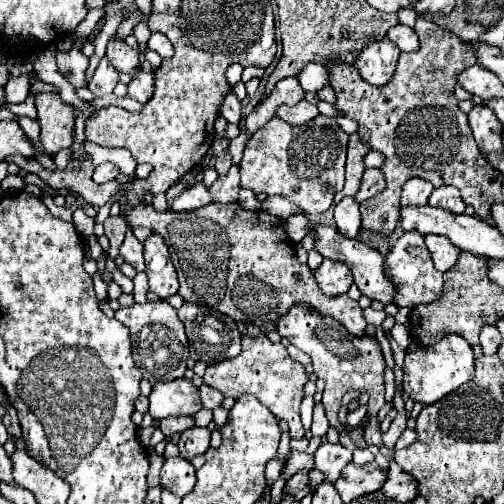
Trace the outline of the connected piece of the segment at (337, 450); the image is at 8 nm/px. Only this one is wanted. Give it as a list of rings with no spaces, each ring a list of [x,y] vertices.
[[[326,441],[318,447],[314,459],[318,459],[318,469],[326,475],[326,481],[334,483],[338,479],[338,473],[352,461],[352,451],[340,443]]]

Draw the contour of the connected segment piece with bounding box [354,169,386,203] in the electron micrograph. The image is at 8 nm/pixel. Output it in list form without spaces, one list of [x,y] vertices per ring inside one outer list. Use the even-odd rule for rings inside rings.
[[[366,169],[364,177],[362,177],[362,185],[358,195],[354,197],[358,203],[374,197],[374,193],[380,193],[382,189],[386,189],[386,179],[382,177],[380,169]]]

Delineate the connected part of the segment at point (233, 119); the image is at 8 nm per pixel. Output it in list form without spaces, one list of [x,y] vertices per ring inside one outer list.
[[[228,93],[226,95],[226,101],[222,101],[222,109],[220,109],[220,115],[228,121],[228,123],[238,123],[240,121],[240,101],[234,93]]]

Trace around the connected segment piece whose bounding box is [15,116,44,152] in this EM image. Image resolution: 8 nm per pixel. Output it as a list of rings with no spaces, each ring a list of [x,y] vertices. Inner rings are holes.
[[[16,116],[15,120],[18,122],[20,127],[26,133],[26,135],[34,143],[35,147],[40,151],[44,152],[39,141],[40,126],[36,120],[33,120],[26,116]]]

